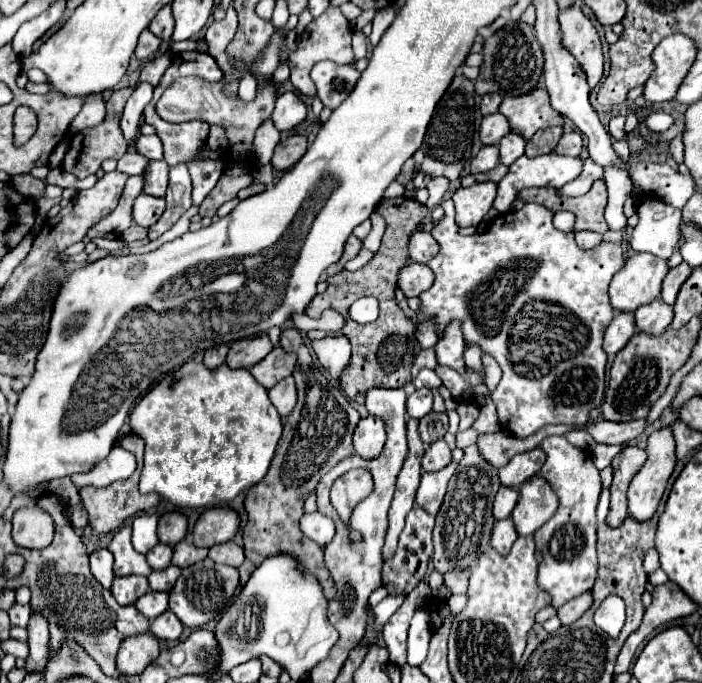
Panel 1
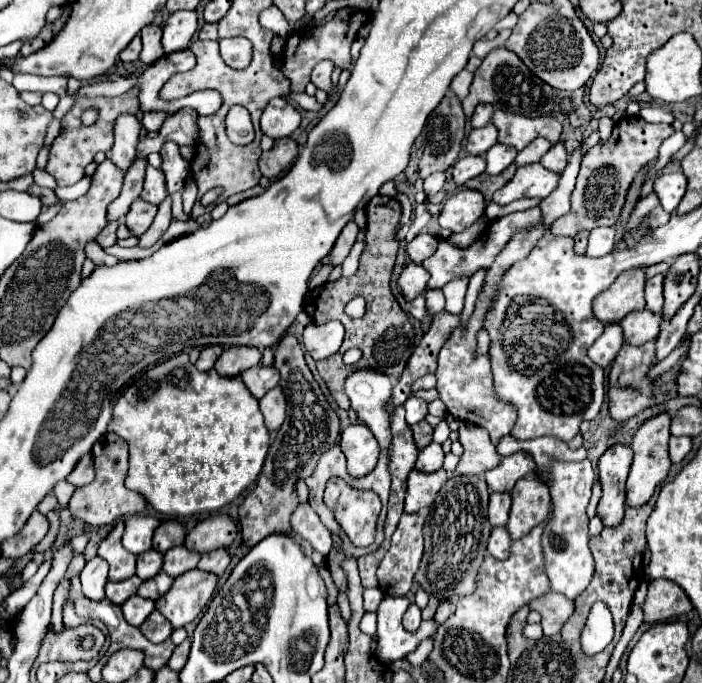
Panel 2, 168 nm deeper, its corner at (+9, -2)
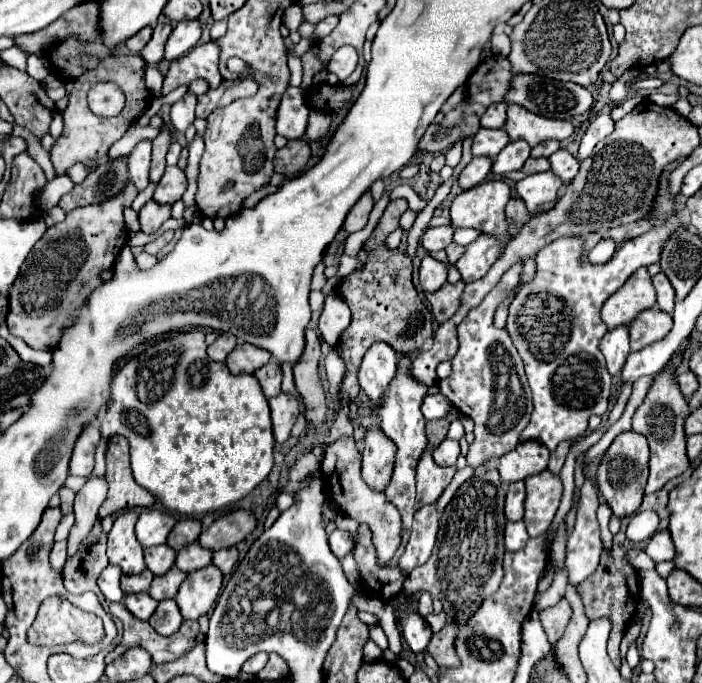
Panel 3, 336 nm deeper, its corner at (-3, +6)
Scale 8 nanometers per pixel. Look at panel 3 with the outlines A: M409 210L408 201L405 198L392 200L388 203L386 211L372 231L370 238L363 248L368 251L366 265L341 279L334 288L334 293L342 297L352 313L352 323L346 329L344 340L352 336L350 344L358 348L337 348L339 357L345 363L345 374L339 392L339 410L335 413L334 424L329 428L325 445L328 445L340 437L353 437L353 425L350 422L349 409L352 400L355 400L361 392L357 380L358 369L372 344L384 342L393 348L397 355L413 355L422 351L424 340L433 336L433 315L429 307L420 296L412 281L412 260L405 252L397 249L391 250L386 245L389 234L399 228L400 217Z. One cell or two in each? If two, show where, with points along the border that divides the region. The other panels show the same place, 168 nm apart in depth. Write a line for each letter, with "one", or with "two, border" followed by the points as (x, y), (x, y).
A: one

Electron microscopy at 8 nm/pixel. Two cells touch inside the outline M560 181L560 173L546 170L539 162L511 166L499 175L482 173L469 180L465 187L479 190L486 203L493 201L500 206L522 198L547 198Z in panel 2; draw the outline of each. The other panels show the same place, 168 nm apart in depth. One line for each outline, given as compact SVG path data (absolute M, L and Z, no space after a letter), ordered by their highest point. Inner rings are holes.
M539 162L517 166L514 177L492 195L492 201L500 206L522 198L547 198L560 181L560 173L546 170Z
M512 163L511 166L503 170L499 175L490 176L490 174L482 173L480 176L476 176L476 178L469 180L469 182L465 184L465 187L479 190L484 196L486 203L490 203L494 192L500 190L505 183L508 183L508 181L514 177L516 169L517 164Z

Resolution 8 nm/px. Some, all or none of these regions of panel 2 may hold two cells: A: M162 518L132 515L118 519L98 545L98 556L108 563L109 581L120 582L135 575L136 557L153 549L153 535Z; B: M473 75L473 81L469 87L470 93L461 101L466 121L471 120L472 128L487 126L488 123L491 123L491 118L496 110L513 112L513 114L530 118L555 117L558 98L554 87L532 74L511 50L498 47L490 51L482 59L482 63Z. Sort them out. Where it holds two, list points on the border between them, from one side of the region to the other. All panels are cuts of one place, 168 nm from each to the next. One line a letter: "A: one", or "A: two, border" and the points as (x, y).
A: two, border (125, 518), (124, 529), (120, 539), (121, 544), (136, 556)
B: two, border (496, 109), (488, 103), (481, 103), (474, 109), (471, 119)

